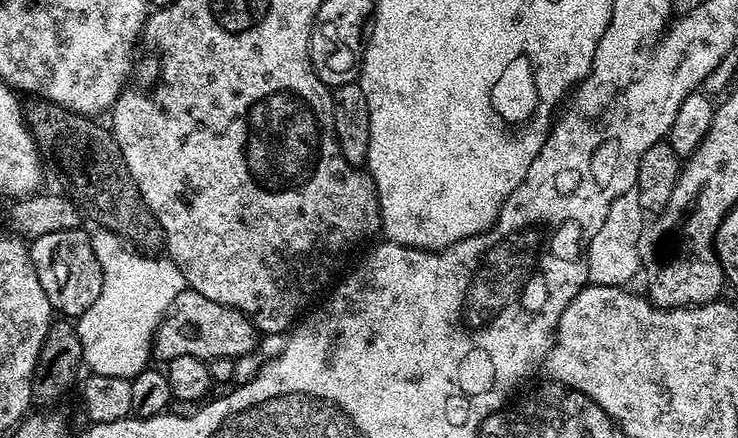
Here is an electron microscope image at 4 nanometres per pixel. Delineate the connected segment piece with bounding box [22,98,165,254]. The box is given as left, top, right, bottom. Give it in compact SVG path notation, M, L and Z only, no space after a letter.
M39 98L25 99L22 111L24 122L36 140L37 149L47 159L49 156L52 160L60 160L56 168L68 183L67 191L85 209L88 207L96 211L96 224L101 229L113 232L125 245L144 254L156 254L159 248L161 251L165 247L162 226L158 218L154 218L150 206L146 206L134 178L130 178L130 170L126 170L116 137L105 125L103 128L91 116L65 110L59 104Z

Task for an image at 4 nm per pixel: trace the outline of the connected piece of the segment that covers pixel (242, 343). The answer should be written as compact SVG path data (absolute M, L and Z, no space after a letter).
M191 290L180 292L169 306L168 313L157 326L151 351L155 359L167 362L175 356L193 356L199 360L215 362L227 356L244 356L256 348L258 333L251 320L230 306L210 302L202 294Z

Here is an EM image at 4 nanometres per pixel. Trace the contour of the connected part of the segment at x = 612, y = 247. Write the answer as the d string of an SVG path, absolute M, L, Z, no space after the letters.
M626 190L614 202L610 202L610 210L606 210L606 222L594 234L588 243L586 255L583 257L585 266L588 267L588 284L610 286L611 288L624 288L641 271L640 242L646 232L646 213L642 202L638 202L638 190Z

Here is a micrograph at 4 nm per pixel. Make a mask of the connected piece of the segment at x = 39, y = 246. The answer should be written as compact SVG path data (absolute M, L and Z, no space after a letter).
M83 227L58 230L54 234L42 234L42 238L31 241L32 265L46 290L46 298L61 317L77 318L90 309L102 291L102 267L95 257L92 237Z

